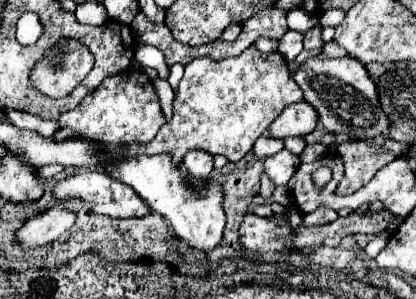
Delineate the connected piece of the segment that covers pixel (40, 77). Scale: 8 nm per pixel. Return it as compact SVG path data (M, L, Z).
M66 40L66 42L60 42L60 46L64 48L62 68L52 68L48 64L48 58L52 58L58 52L58 50L52 50L46 54L42 62L38 62L32 74L32 84L42 94L52 98L68 96L84 80L84 76L92 70L92 64L94 64L94 56L80 42Z

